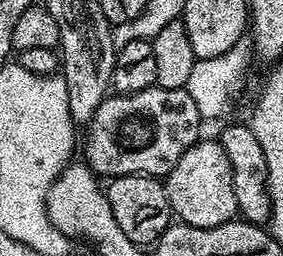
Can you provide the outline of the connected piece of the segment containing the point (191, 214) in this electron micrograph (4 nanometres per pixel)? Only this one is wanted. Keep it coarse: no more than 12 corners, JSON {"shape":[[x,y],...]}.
{"shape":[[218,140],[193,143],[165,176],[172,215],[217,228],[238,215]]}

